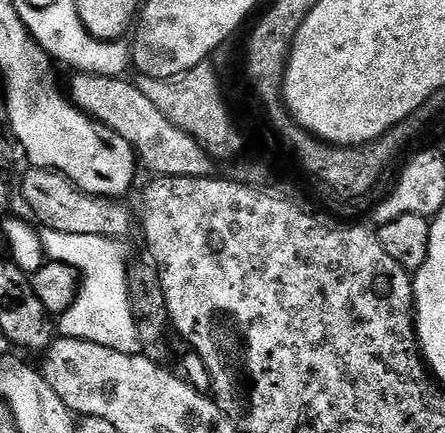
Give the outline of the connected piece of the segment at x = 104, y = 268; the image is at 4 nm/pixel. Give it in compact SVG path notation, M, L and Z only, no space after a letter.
M40 230L42 245L49 261L58 261L70 265L79 278L79 288L75 303L66 313L60 314L59 333L63 337L74 337L91 343L99 343L103 347L111 347L120 353L135 353L141 348L137 338L135 319L131 315L129 302L129 266L131 258L120 240L99 235L67 235L63 231Z

